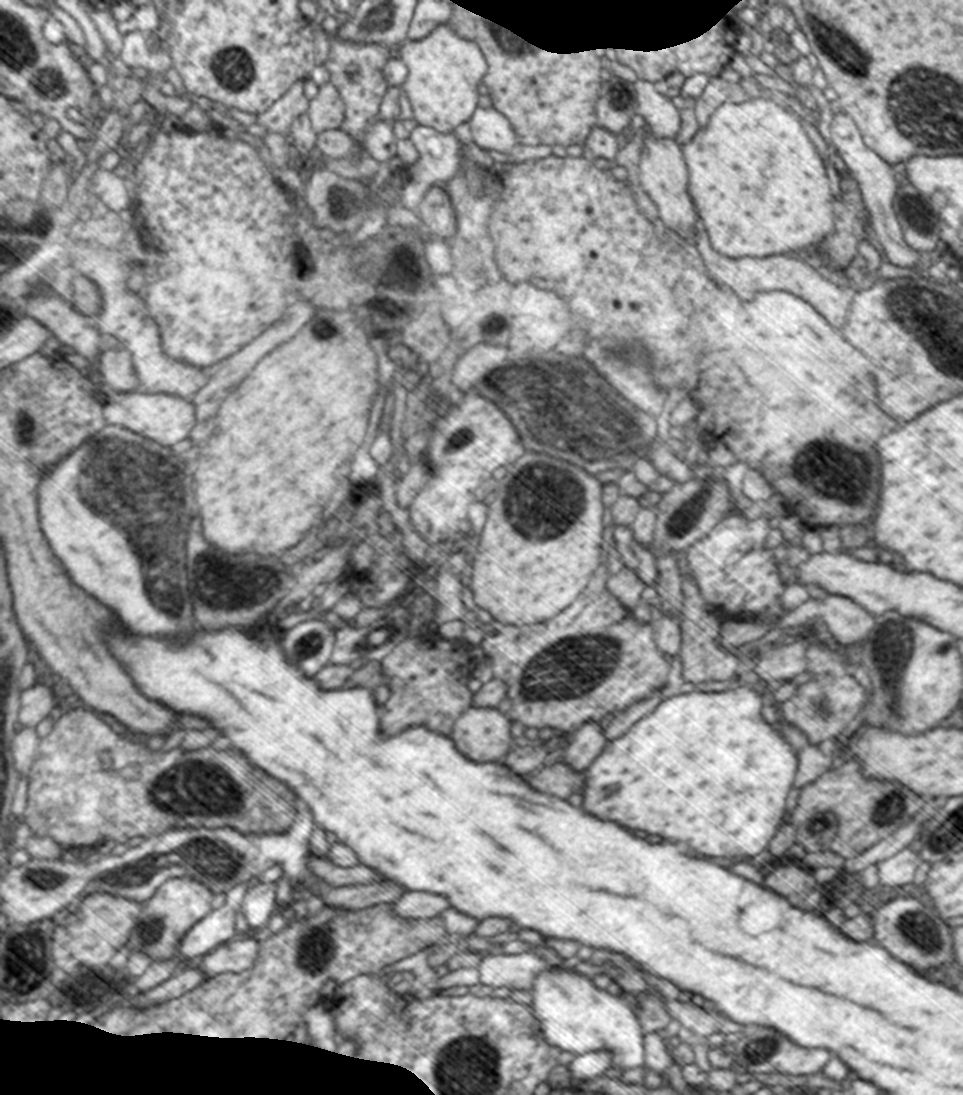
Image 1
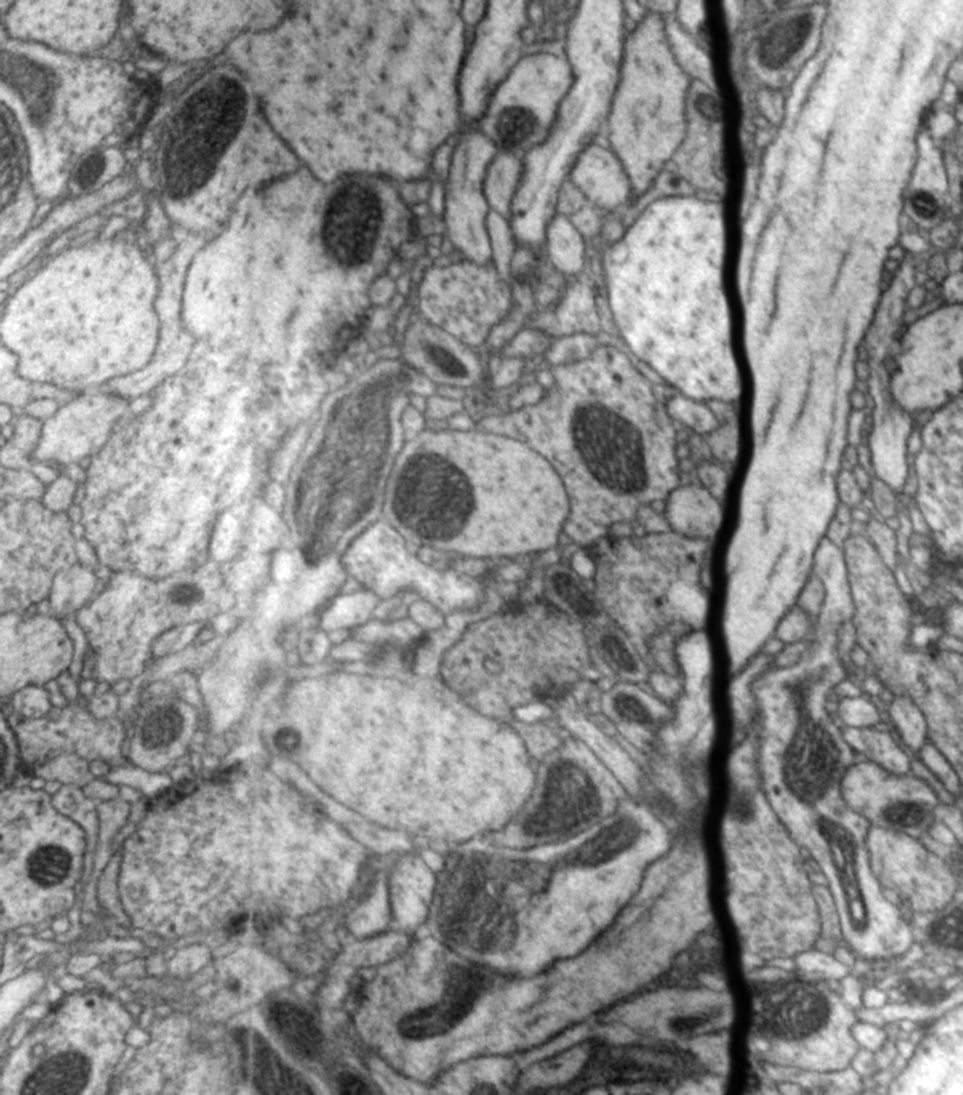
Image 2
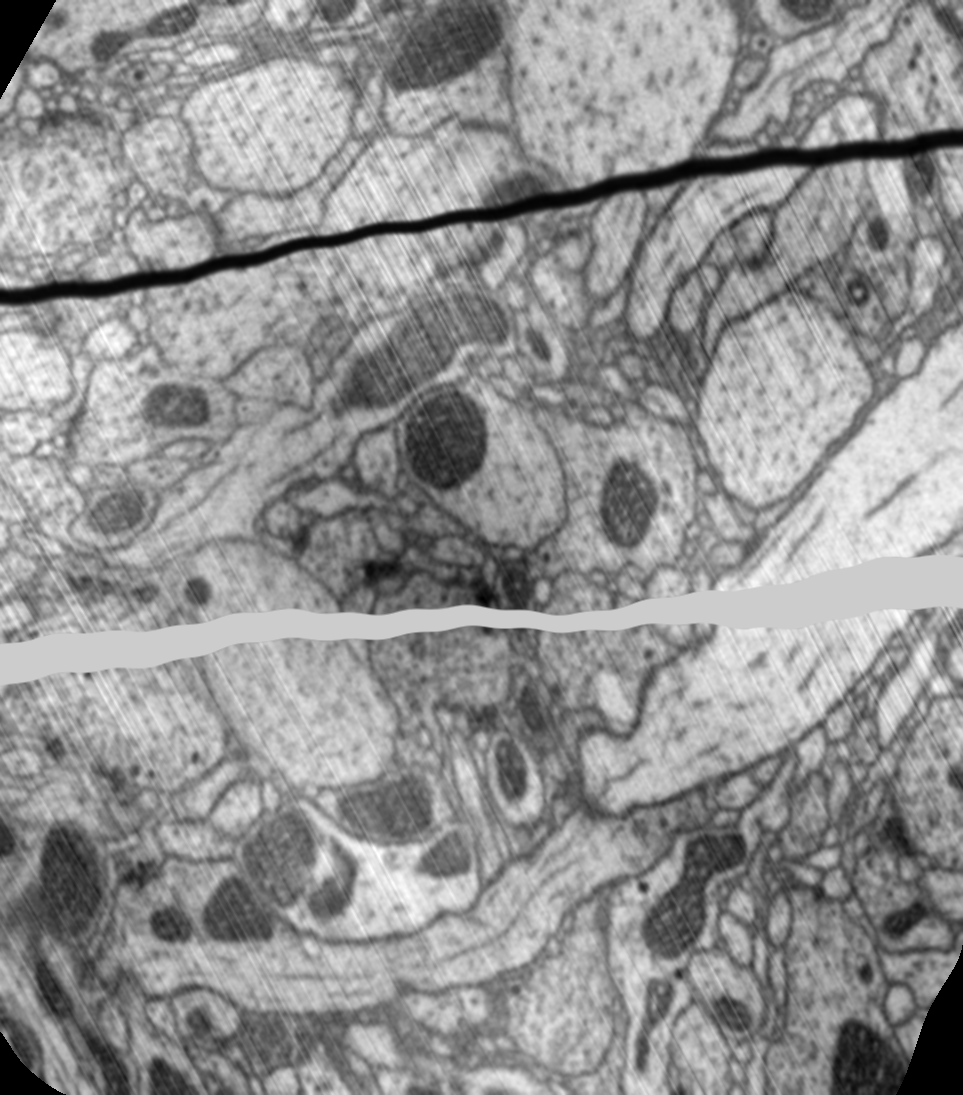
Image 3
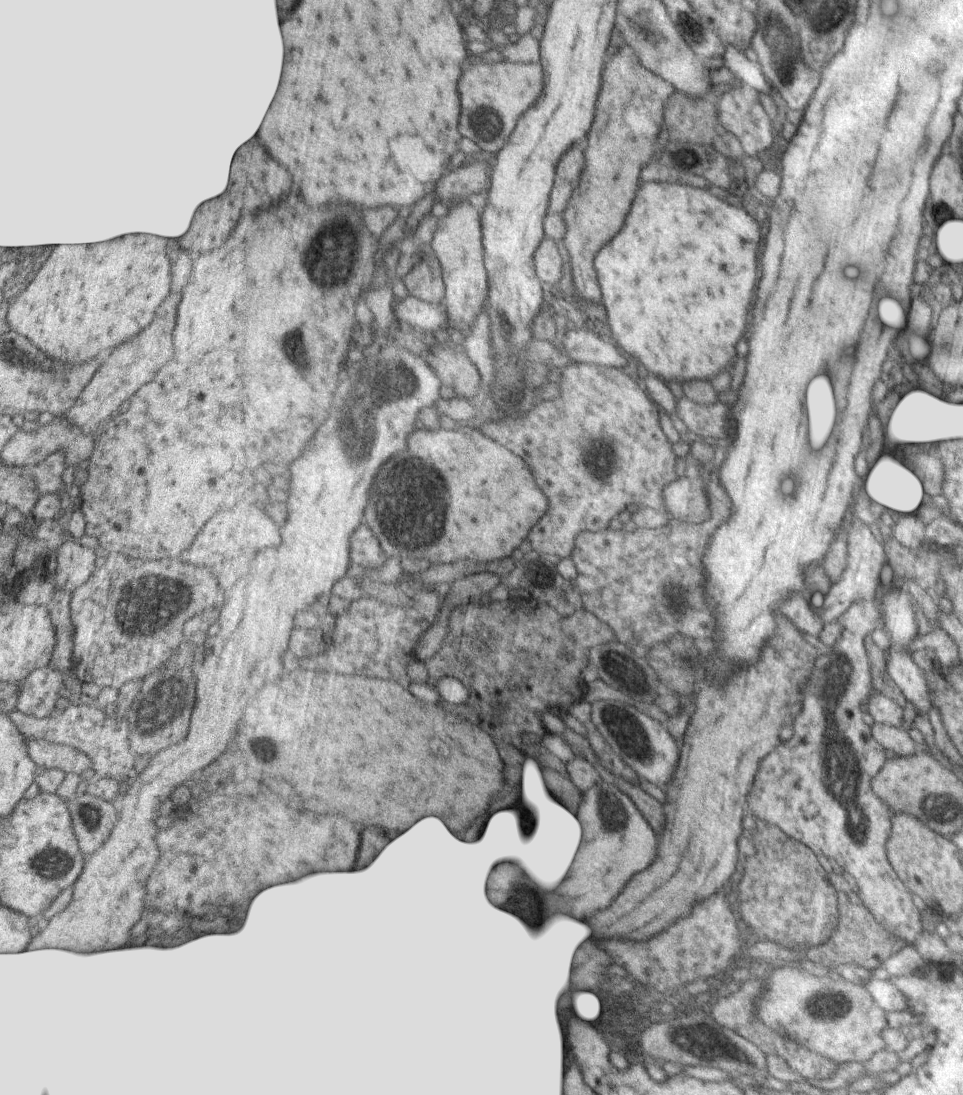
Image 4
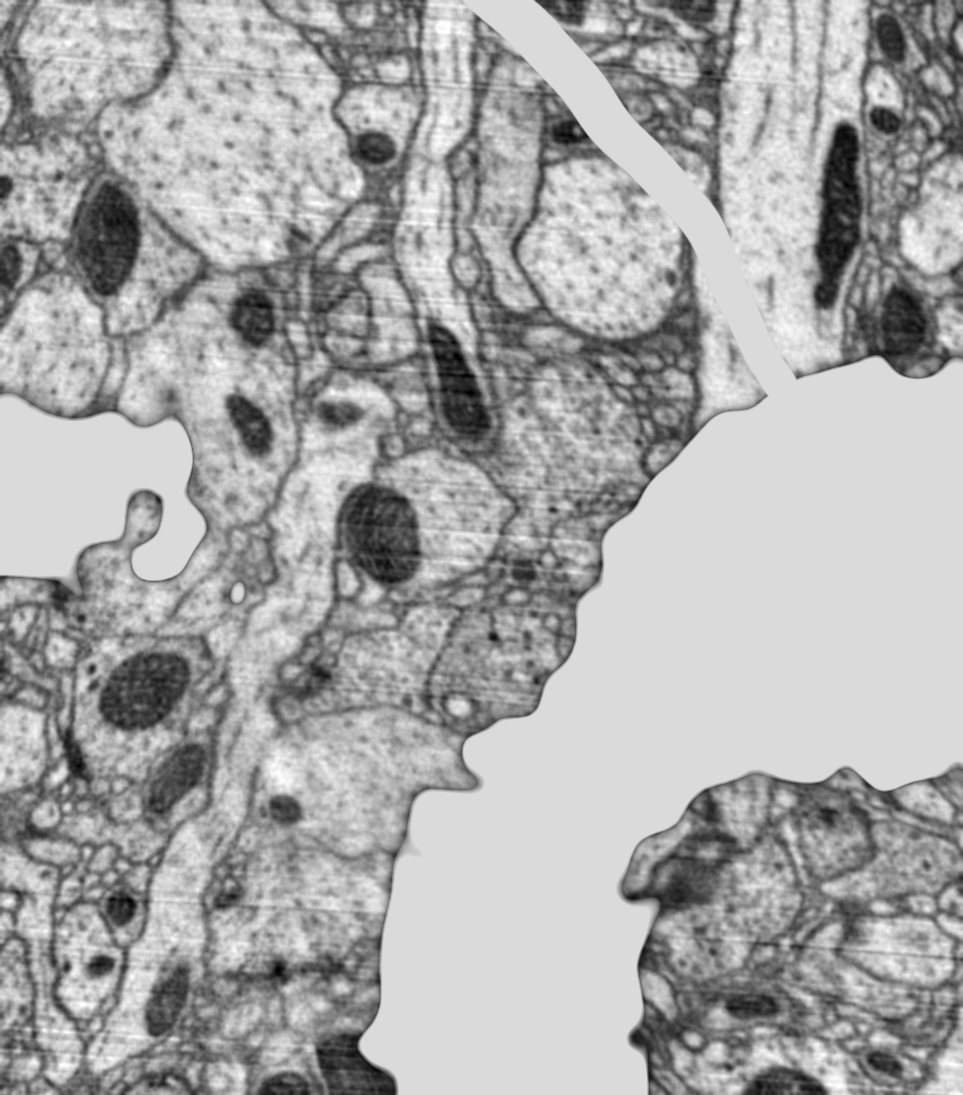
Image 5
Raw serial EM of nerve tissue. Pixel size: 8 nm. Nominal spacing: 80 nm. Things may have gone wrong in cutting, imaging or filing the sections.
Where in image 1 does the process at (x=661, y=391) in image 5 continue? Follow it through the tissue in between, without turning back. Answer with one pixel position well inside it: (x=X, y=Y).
(x=587, y=742)

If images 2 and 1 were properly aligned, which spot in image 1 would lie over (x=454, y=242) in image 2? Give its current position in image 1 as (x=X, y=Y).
(x=789, y=556)

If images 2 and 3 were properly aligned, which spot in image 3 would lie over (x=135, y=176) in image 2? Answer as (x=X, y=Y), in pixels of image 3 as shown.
(x=371, y=35)

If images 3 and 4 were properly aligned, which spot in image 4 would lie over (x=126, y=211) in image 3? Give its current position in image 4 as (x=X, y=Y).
(x=0, y=436)

